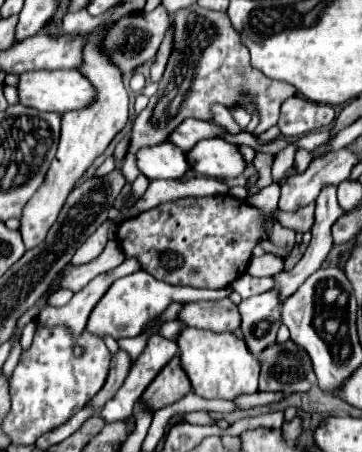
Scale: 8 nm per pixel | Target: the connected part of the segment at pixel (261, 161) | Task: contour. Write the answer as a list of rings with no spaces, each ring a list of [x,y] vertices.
[[[256,149],[254,167],[258,169],[260,179],[258,179],[258,183],[256,183],[256,185],[254,185],[248,193],[256,193],[256,191],[260,191],[262,187],[266,187],[266,185],[270,185],[270,183],[272,183],[272,177],[270,177],[270,167],[272,167],[272,161],[274,161],[274,155],[270,155],[270,153],[262,153],[260,149]]]

